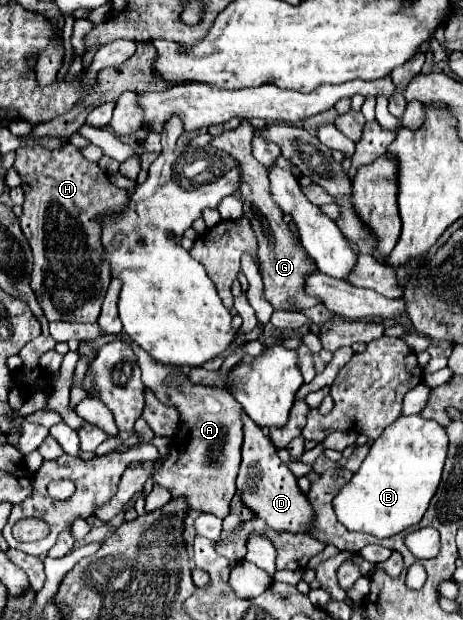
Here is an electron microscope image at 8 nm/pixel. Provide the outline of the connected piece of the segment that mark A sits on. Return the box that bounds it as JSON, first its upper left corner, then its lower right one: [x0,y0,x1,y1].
[95,343,243,523]

